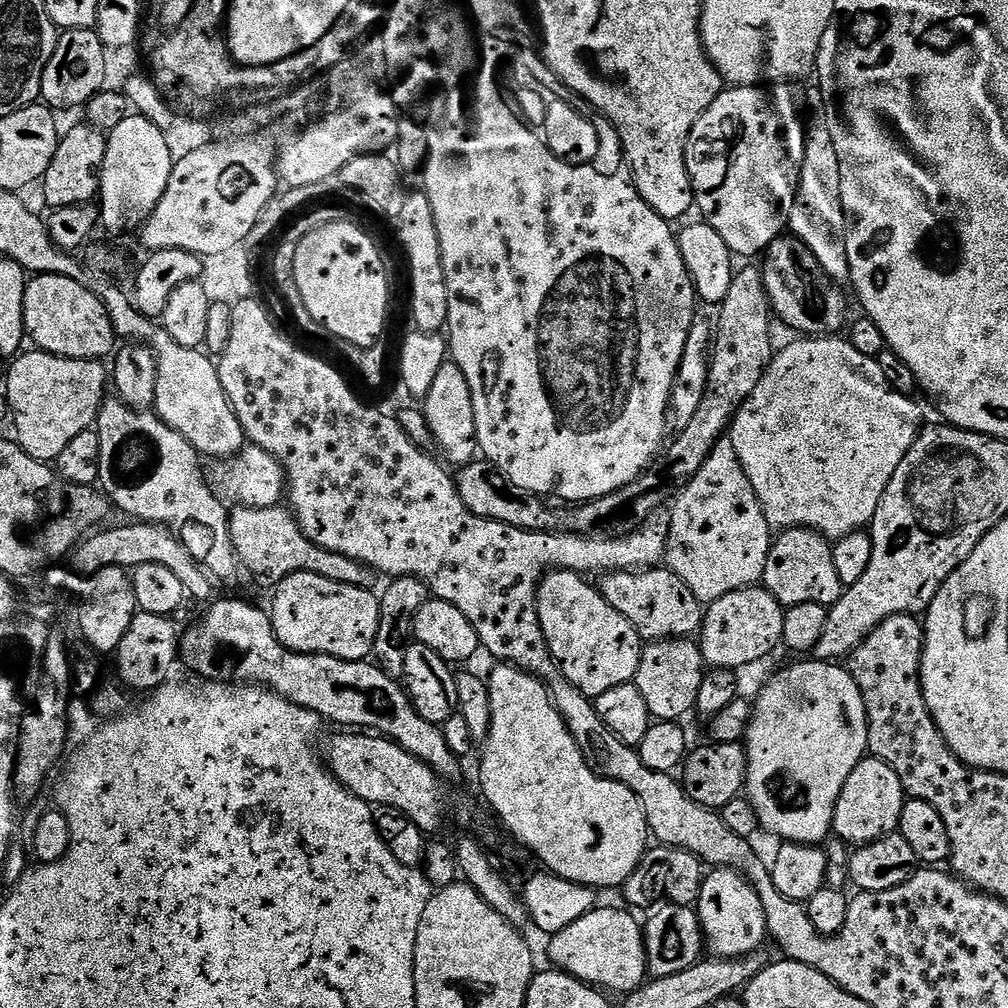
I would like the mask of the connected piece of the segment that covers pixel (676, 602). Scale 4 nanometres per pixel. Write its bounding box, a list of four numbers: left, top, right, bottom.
[598,566,705,641]

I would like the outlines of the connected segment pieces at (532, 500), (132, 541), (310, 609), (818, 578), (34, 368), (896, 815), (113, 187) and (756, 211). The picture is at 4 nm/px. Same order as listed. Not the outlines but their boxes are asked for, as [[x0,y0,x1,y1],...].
[[456,267,774,536],[71,522,213,600],[270,572,380,660],[762,528,845,609],[6,350,110,462],[832,758,906,846],[98,114,175,233],[686,82,806,257]]

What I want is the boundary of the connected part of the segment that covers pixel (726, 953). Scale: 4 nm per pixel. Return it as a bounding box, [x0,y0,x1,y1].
[698,866,769,960]

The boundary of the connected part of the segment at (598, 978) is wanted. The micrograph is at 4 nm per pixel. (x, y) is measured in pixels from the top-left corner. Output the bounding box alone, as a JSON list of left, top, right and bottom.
[547,906,649,994]

